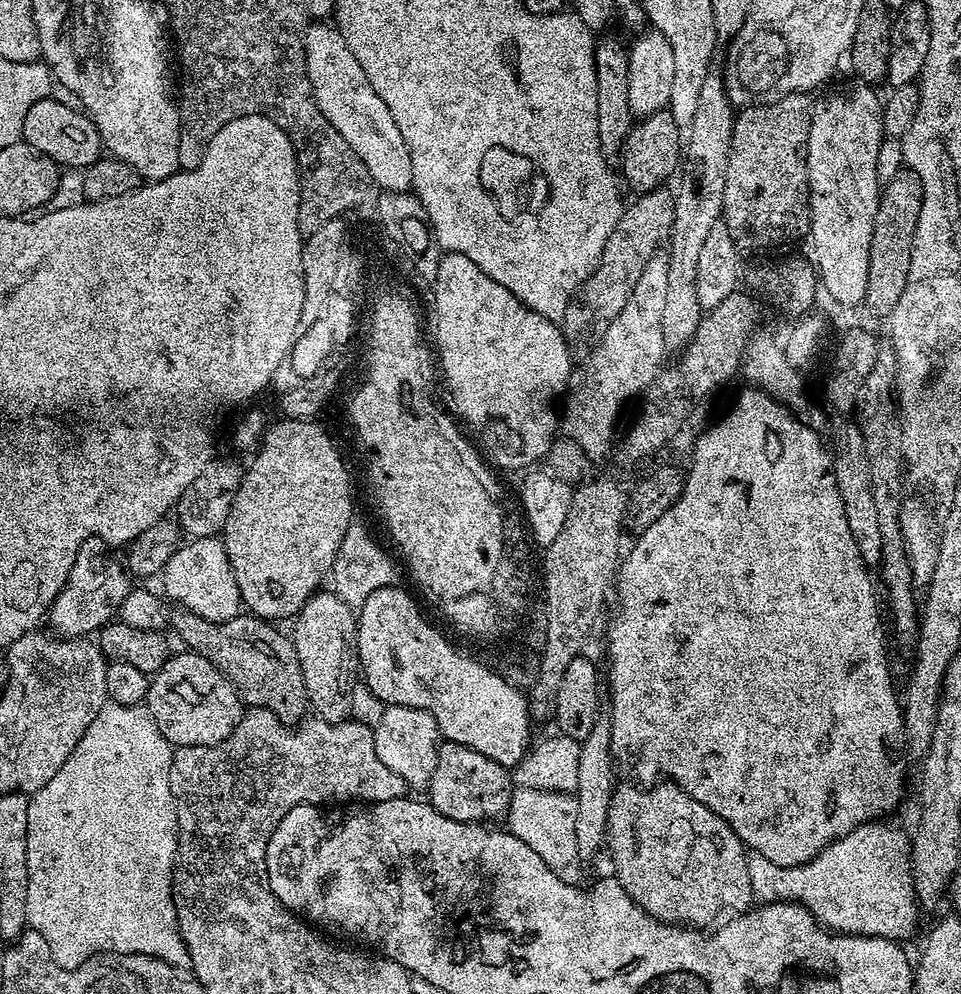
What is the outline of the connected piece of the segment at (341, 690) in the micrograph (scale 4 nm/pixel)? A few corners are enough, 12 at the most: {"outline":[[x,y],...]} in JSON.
{"outline":[[320,590],[294,617],[311,711],[352,714],[344,667],[357,617]]}

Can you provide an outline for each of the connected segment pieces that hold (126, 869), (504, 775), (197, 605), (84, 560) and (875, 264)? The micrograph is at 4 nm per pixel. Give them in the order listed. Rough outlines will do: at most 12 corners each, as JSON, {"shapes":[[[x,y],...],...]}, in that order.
{"shapes":[[[105,704],[31,793],[27,927],[57,969],[189,963],[173,745]],[[439,745],[427,803],[468,825],[507,813],[509,769]],[[189,539],[165,597],[206,620],[242,612],[224,541]],[[91,536],[75,554],[64,600],[86,638],[111,623],[133,577]],[[922,178],[883,185],[863,303],[890,314],[906,290]]]}

